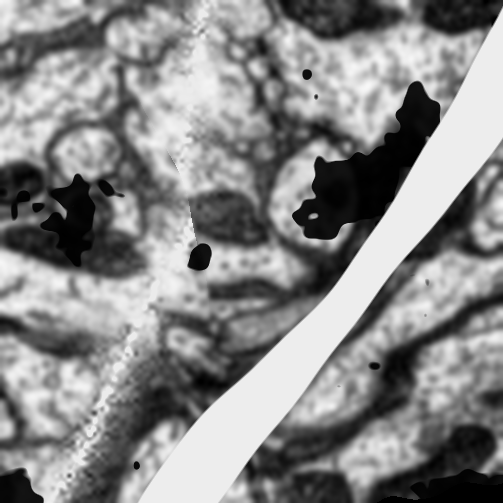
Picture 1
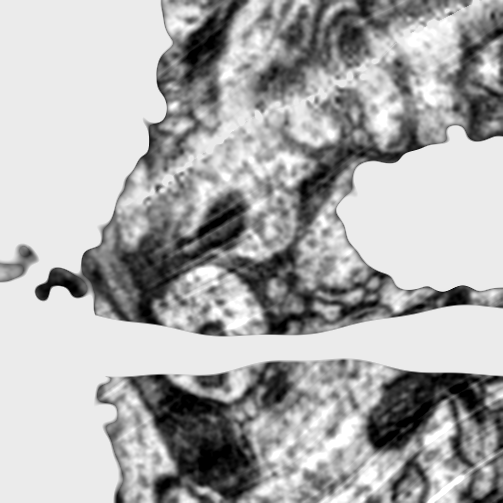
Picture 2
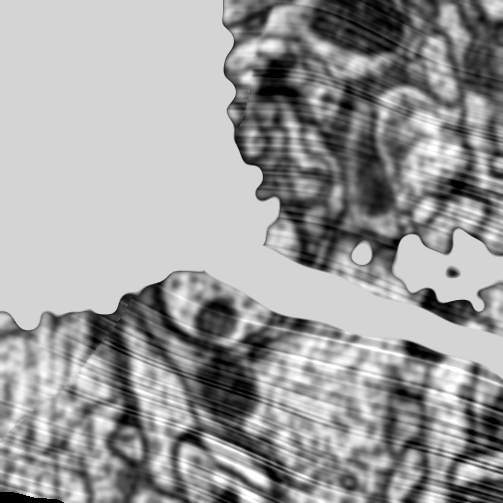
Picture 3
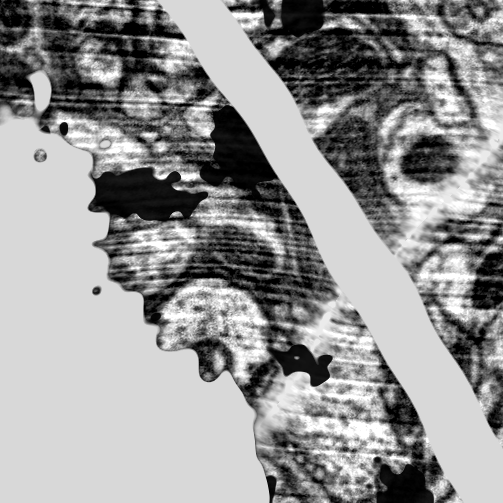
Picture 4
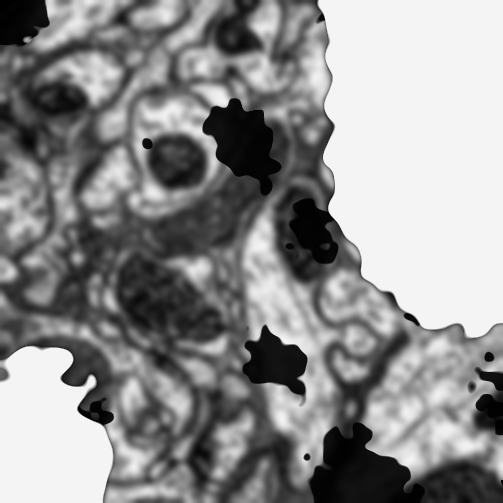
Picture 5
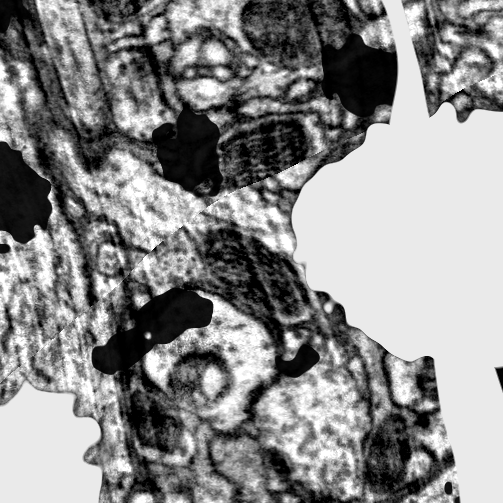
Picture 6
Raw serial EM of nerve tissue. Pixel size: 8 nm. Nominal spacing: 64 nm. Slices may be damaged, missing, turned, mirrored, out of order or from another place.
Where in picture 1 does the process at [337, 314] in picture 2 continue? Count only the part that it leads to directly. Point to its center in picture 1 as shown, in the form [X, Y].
[272, 90]

